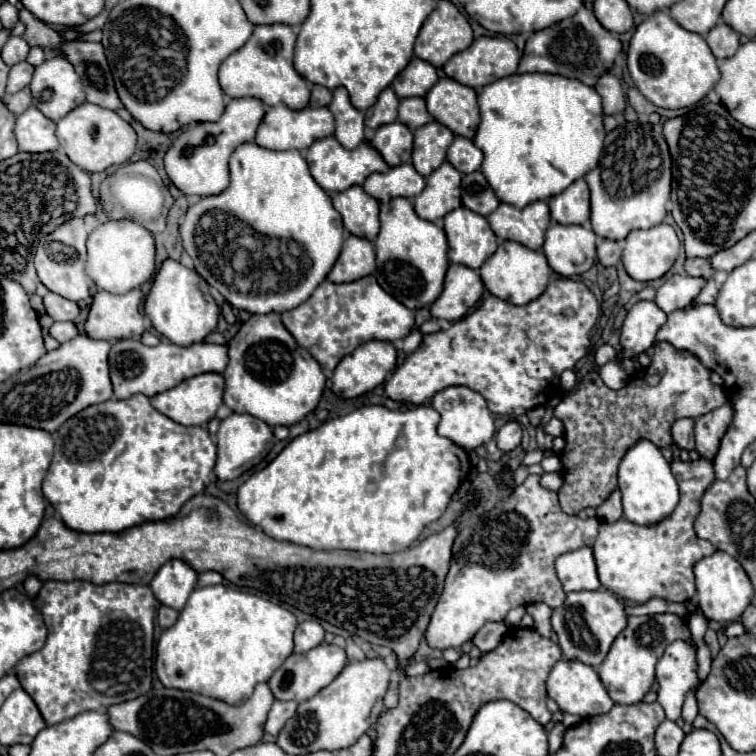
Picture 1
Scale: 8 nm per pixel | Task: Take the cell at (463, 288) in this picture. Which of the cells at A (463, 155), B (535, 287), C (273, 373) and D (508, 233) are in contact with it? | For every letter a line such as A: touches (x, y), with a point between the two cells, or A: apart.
A: apart
B: touches (482, 279)
C: apart
D: apart

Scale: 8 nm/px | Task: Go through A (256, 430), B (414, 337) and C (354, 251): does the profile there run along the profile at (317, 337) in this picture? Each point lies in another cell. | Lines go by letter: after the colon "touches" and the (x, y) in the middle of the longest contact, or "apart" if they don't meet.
A: apart
B: touches (406, 335)
C: touches (348, 281)

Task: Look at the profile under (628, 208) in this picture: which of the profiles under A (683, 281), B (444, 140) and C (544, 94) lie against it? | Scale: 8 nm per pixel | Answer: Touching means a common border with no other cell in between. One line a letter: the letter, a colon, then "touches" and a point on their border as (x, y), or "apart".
A: apart
B: apart
C: touches (601, 156)

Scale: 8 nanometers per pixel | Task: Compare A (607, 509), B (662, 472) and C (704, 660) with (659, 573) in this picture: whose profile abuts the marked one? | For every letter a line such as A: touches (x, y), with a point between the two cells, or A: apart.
A: touches (611, 521)
B: touches (673, 508)
C: apart

